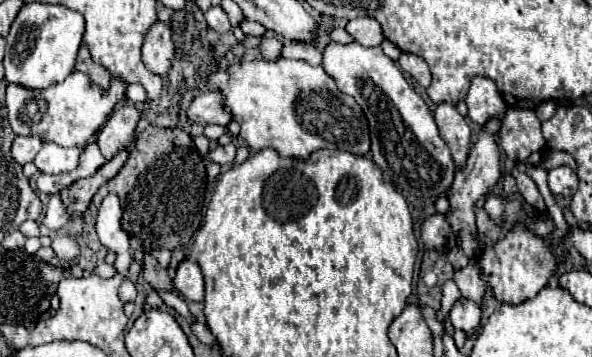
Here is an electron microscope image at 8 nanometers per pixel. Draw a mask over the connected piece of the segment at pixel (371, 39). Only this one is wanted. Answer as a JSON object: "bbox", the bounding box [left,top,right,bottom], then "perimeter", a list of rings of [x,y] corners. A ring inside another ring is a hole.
{"bbox":[345,17,383,47],"perimeter":[[[357,17],[351,19],[345,29],[353,35],[353,39],[365,47],[373,47],[373,45],[381,45],[383,41],[383,33],[379,23],[373,17]]]}

